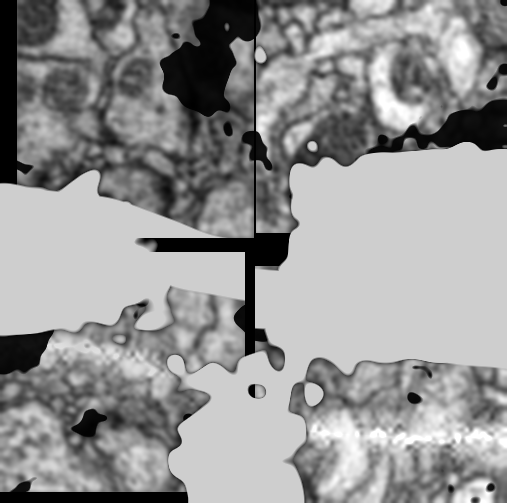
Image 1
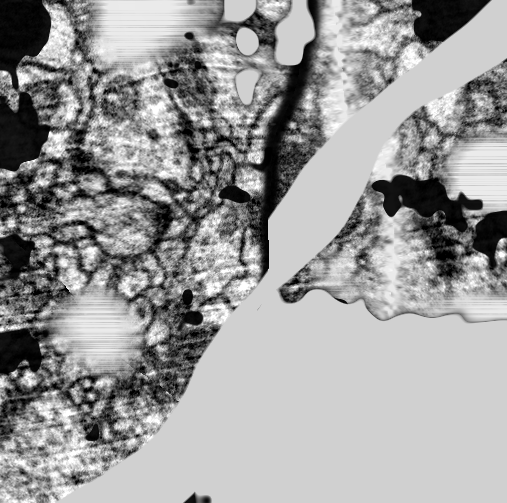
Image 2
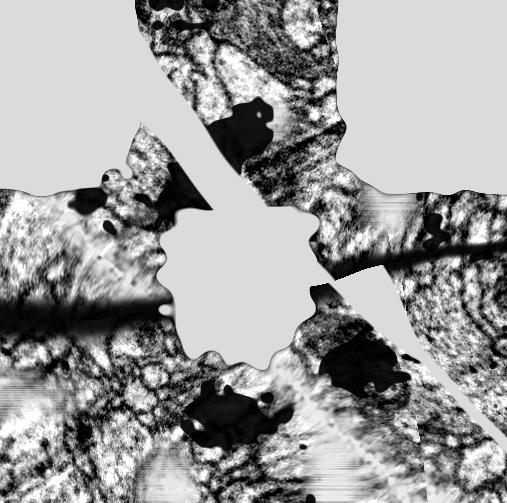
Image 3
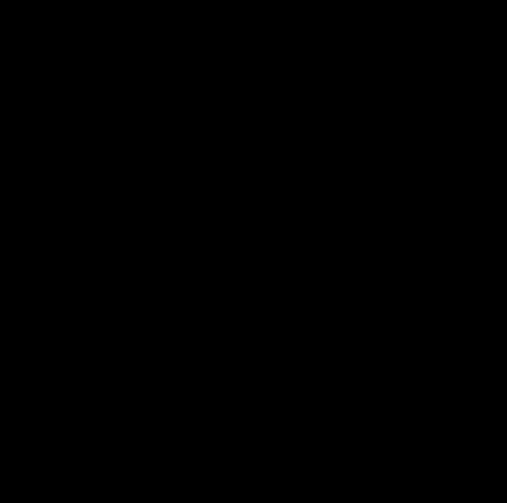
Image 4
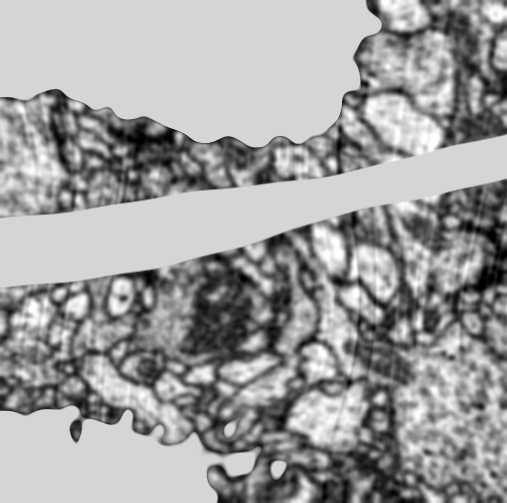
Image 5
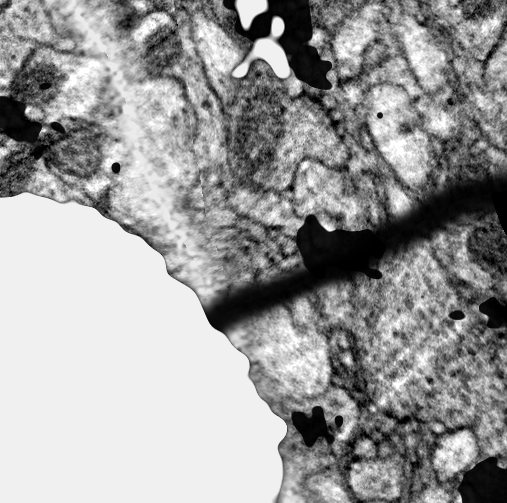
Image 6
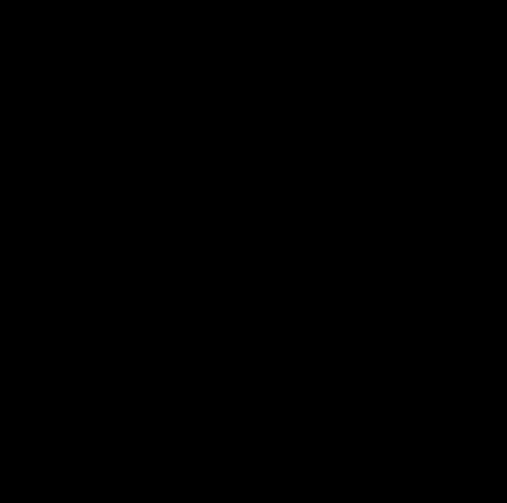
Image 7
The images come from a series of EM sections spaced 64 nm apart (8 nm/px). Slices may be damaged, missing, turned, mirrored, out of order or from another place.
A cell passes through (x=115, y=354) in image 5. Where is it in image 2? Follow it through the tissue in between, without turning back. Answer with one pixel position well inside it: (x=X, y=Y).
(x=132, y=284)

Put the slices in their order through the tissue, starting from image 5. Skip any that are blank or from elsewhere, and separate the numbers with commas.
5, 6, 3, 1, 2

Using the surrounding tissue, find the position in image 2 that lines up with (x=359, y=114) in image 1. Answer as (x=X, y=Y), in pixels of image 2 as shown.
(x=308, y=145)

